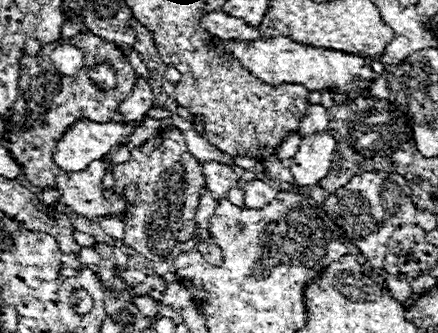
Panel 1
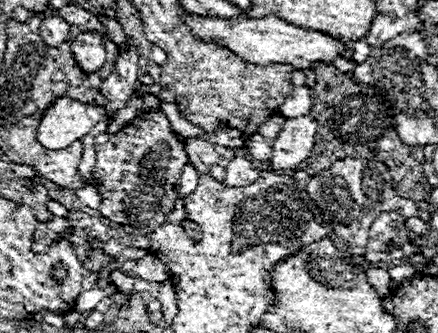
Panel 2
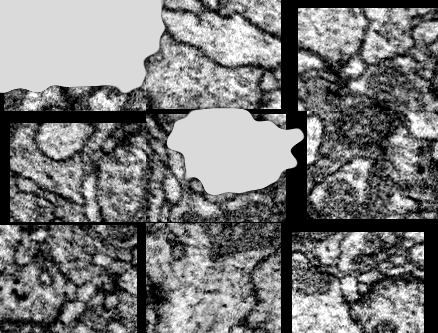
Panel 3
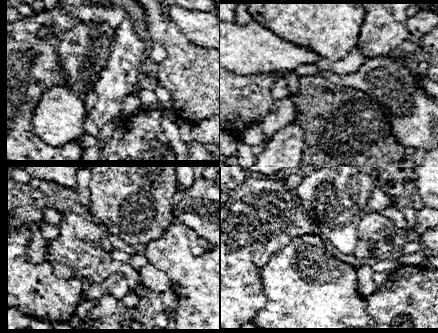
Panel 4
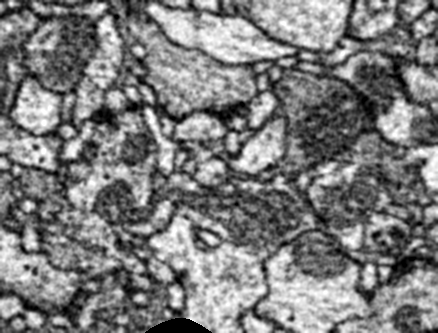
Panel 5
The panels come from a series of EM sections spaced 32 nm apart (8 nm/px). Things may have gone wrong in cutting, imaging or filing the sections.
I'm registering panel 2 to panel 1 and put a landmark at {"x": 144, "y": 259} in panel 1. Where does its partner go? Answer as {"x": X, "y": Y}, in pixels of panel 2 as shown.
{"x": 122, "y": 230}

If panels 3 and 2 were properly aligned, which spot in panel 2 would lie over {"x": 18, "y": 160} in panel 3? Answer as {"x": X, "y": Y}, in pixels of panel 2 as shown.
{"x": 17, "y": 149}

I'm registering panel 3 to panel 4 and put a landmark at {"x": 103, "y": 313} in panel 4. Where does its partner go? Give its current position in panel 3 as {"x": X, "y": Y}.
{"x": 86, "y": 318}

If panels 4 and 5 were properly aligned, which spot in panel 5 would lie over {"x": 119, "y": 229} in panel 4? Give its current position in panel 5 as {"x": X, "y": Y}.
{"x": 121, "y": 219}

